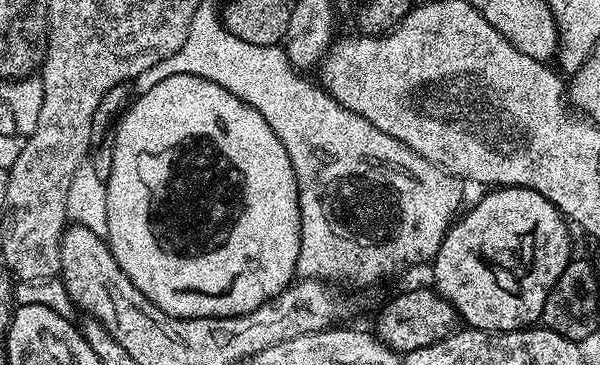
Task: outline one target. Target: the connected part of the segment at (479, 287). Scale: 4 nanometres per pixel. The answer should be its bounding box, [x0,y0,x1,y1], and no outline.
[430,187,573,332]

